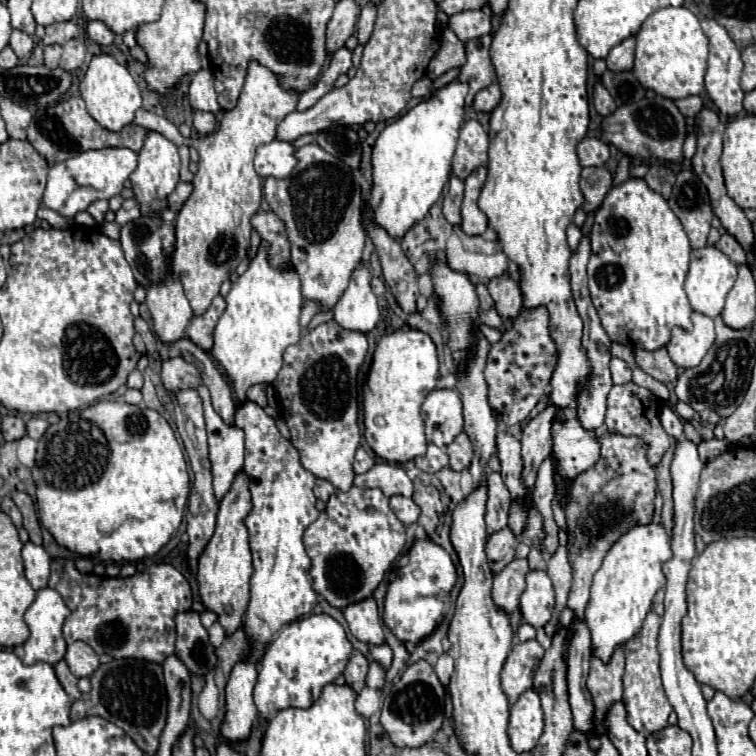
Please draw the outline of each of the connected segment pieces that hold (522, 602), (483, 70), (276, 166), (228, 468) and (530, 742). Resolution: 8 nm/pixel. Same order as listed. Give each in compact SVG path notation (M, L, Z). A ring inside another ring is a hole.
M529 571L527 587L519 597L519 609L523 613L523 619L535 629L541 629L549 623L553 607L555 607L555 593L551 579L547 577L545 571Z
M483 35L479 39L471 39L465 43L467 61L461 67L461 75L459 75L459 81L469 85L465 107L471 107L473 97L495 81L495 69L491 65L489 47L491 47L491 35Z
M271 141L267 145L257 147L257 155L255 155L255 171L259 173L259 177L289 177L291 171L297 165L297 157L295 157L297 147L293 145L293 141Z
M201 385L197 389L203 409L205 409L205 423L207 423L207 437L209 437L209 461L213 473L213 489L215 499L221 501L227 491L231 489L235 477L243 471L243 431L235 425L225 425L223 419L213 411L209 389Z
M525 691L511 707L509 741L517 753L531 751L543 733L543 709L535 691Z

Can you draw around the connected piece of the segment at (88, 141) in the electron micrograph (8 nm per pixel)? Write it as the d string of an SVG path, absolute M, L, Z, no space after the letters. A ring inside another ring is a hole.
M71 97L65 99L61 103L57 103L51 109L43 109L41 113L37 113L27 129L27 141L31 141L31 145L37 149L37 153L49 163L55 165L59 161L71 159L83 151L91 151L91 149L105 149L105 147L127 147L135 153L139 153L143 139L145 139L145 129L139 125L127 125L121 133L111 133L107 129L103 129L85 109L83 99L81 97Z

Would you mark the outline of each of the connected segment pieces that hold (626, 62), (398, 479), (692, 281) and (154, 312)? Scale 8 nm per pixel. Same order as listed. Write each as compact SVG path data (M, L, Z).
M635 37L625 39L621 45L615 45L607 55L607 69L613 73L631 71L635 59Z
M377 463L373 469L369 469L363 475L355 475L355 487L365 489L381 489L387 497L413 495L413 483L407 477L407 473L401 469L401 465L389 465L389 463Z
M707 245L703 249L691 251L691 267L689 267L689 273L685 279L685 293L689 297L693 311L715 319L725 305L727 293L735 285L735 277L737 277L737 265L725 253L717 251L715 247Z
M169 275L161 285L149 287L145 301L149 305L153 331L159 341L171 345L185 337L185 327L193 317L193 311L175 275Z

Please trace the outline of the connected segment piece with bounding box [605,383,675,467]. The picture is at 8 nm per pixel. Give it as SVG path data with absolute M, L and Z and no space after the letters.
M625 383L625 385L613 385L607 397L607 415L605 415L605 425L609 433L619 433L625 437L639 437L647 445L647 461L657 467L665 451L675 445L675 439L667 435L659 421L659 399L645 387L639 387L635 383Z

